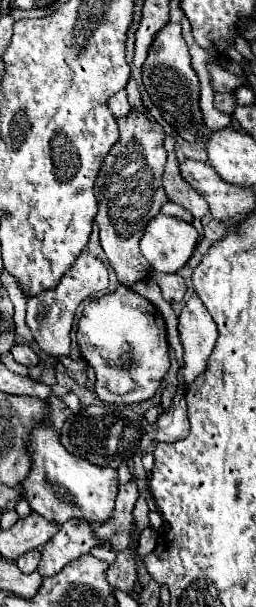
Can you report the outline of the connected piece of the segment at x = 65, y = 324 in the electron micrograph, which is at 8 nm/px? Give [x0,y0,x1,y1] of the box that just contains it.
[27,251,109,357]

